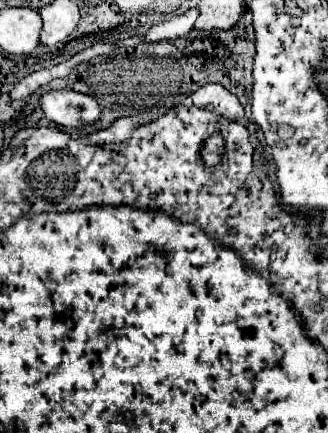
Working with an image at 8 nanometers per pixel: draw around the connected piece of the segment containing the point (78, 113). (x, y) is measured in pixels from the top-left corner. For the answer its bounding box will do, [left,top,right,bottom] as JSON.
[40,90,102,128]

